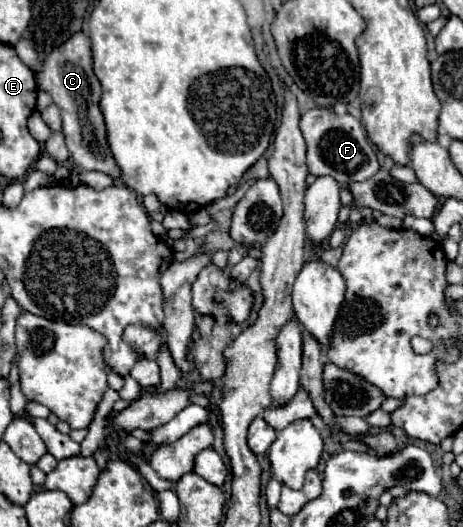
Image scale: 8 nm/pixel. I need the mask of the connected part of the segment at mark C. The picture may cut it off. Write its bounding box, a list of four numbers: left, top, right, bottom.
[36,32,122,178]

